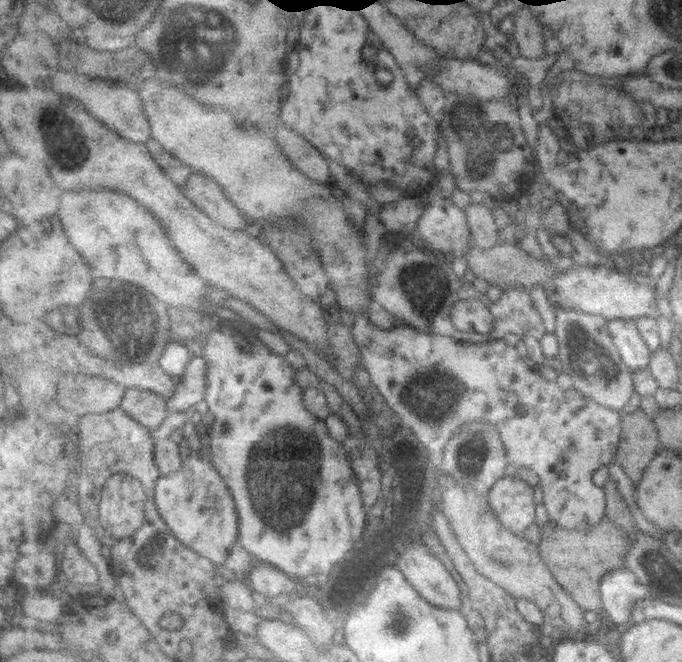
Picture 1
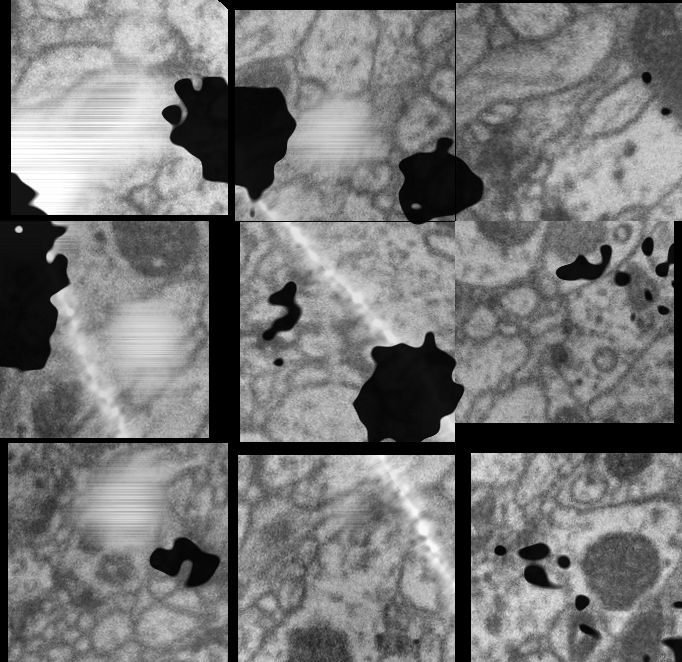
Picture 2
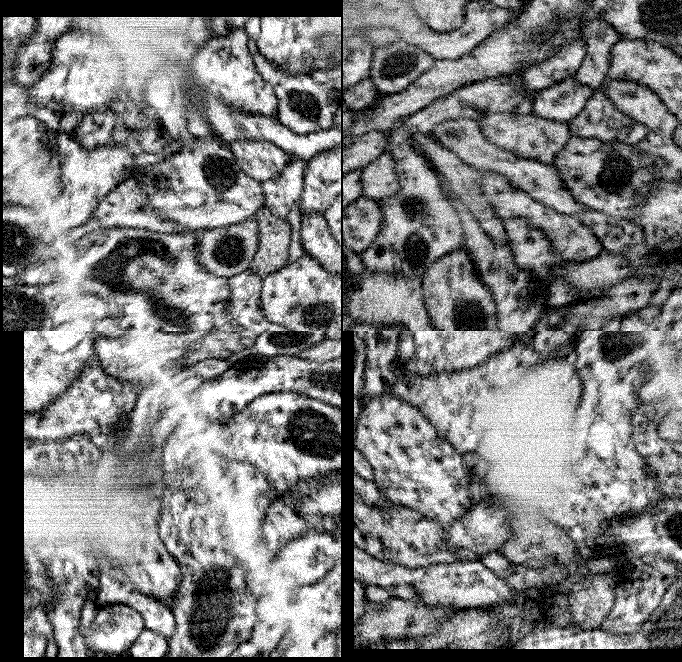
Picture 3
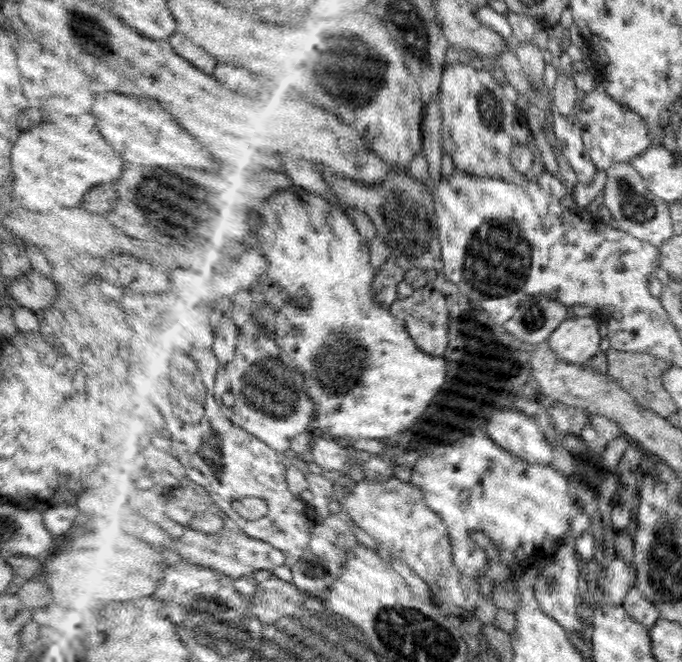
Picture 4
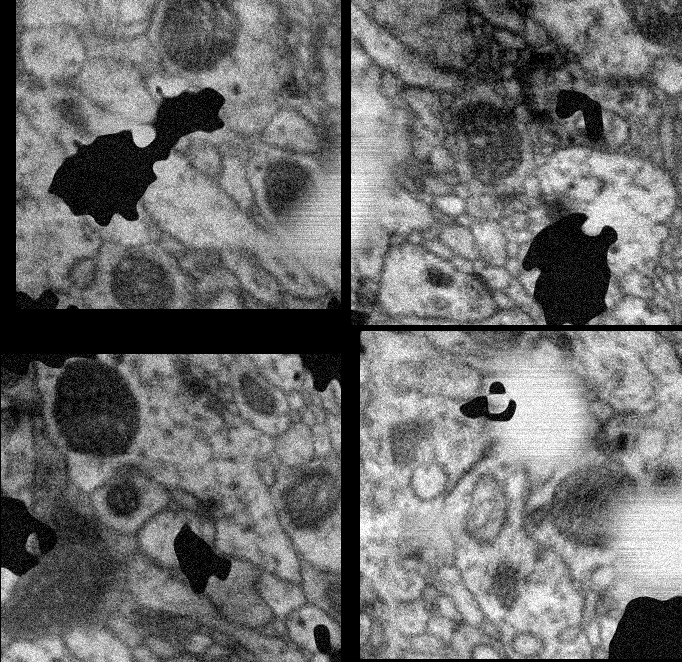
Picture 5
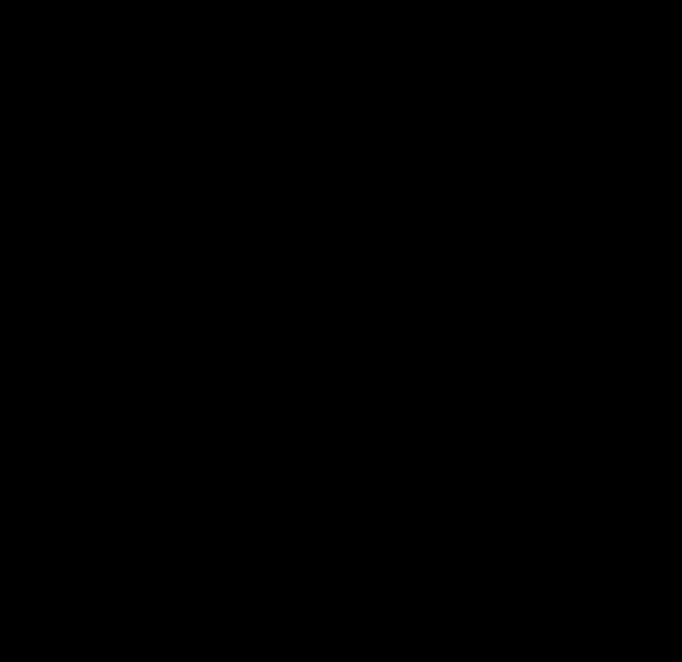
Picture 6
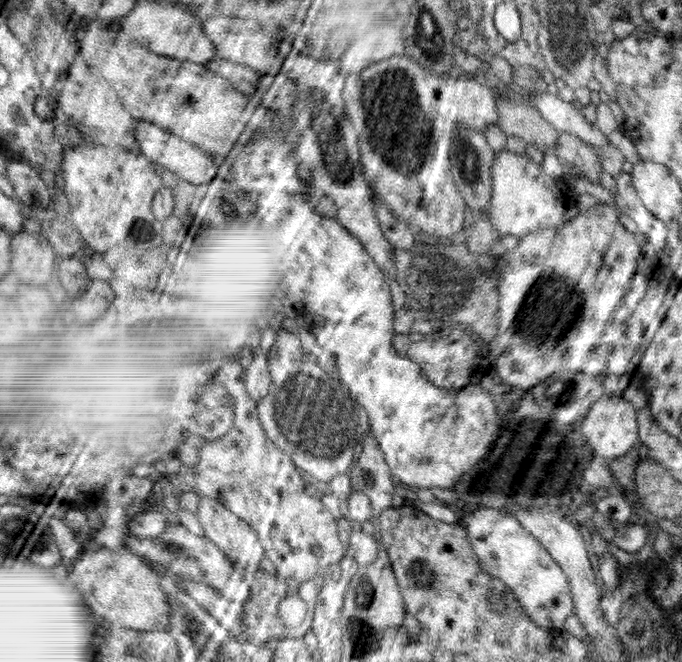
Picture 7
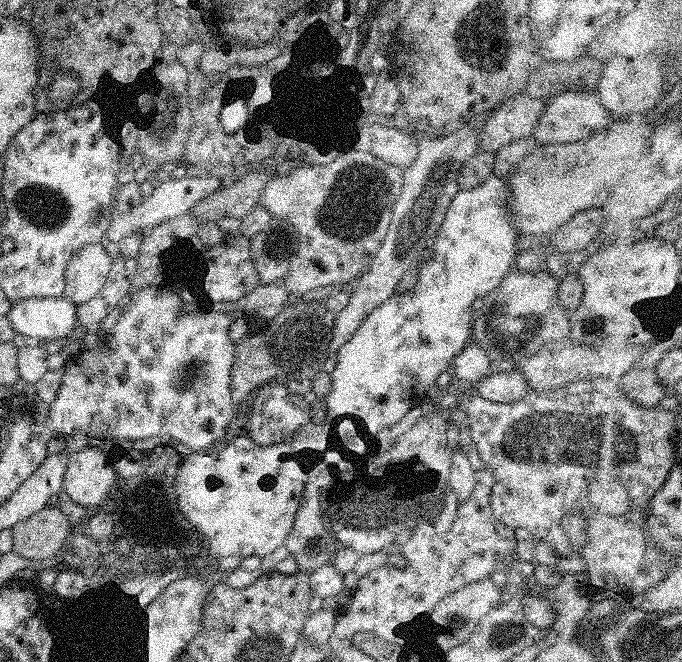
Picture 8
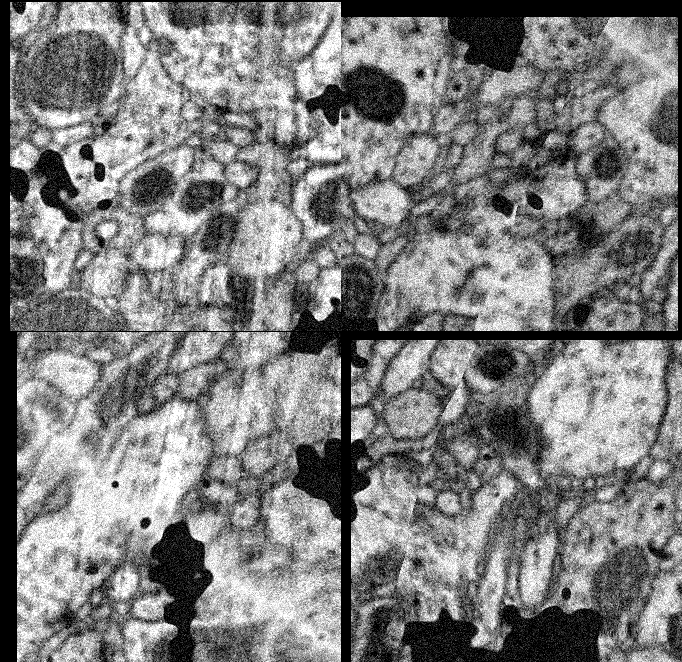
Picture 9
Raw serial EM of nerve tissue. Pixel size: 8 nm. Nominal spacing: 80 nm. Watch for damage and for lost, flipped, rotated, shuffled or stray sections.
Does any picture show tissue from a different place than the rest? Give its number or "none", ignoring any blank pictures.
3

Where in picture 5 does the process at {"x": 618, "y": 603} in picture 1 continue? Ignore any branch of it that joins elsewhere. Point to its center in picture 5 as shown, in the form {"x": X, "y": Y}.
{"x": 284, "y": 597}

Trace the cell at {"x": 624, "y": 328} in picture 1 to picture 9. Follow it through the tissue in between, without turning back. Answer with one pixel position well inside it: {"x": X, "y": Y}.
{"x": 387, "y": 202}

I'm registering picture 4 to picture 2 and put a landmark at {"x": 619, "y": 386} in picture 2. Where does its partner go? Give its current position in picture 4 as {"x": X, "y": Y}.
{"x": 247, "y": 534}

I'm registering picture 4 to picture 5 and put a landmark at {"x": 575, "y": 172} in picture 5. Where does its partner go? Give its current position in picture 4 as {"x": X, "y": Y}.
{"x": 602, "y": 6}

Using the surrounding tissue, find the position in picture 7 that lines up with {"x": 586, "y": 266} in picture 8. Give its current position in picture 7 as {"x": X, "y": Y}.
{"x": 149, "y": 174}

